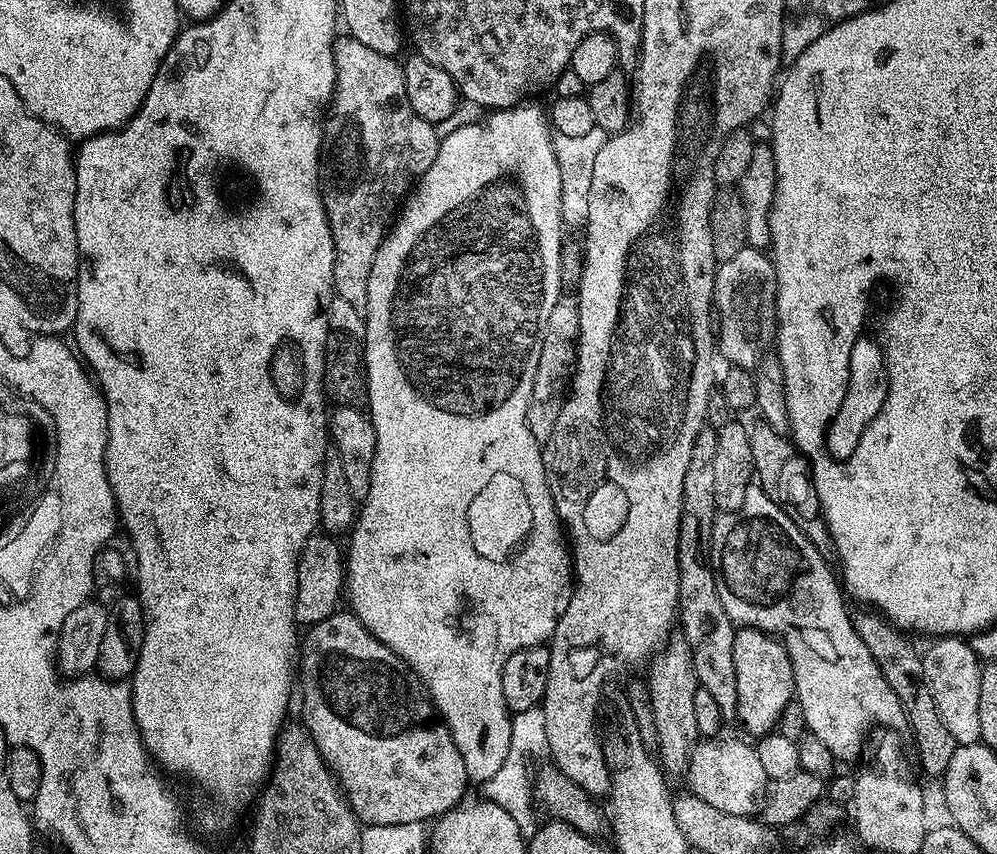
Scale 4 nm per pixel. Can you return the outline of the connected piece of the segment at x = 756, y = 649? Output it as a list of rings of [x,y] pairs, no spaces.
[[[737,627],[734,634],[734,678],[738,678],[738,724],[749,732],[749,737],[768,735],[779,725],[780,715],[786,704],[793,700],[796,690],[794,670],[783,644],[771,632]]]

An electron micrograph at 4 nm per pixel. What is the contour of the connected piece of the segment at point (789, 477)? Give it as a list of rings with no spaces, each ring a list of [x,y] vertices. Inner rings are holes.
[[[756,422],[748,428],[748,437],[750,438],[750,450],[754,453],[754,462],[756,463],[755,479],[759,487],[764,489],[764,493],[774,501],[810,538],[810,542],[820,552],[825,554],[833,551],[832,539],[828,533],[828,527],[824,525],[824,518],[820,511],[818,494],[812,491],[811,473],[804,471],[802,473],[788,473],[786,468],[792,460],[794,453],[794,444],[788,436],[780,436],[778,430],[774,430],[770,425],[763,422]]]

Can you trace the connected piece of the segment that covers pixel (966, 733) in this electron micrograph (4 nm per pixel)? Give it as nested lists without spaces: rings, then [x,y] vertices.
[[[960,636],[936,638],[929,644],[932,645],[922,652],[924,680],[930,686],[930,694],[942,722],[946,722],[946,730],[950,730],[957,745],[981,743],[978,722],[981,658],[971,648],[969,641]]]

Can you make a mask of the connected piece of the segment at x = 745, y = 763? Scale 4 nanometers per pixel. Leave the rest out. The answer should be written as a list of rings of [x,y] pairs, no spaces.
[[[704,738],[697,743],[692,757],[688,759],[687,787],[692,794],[717,810],[725,811],[727,814],[755,817],[768,786],[768,775],[766,770],[762,770],[762,762],[755,747],[747,739],[724,739]]]

